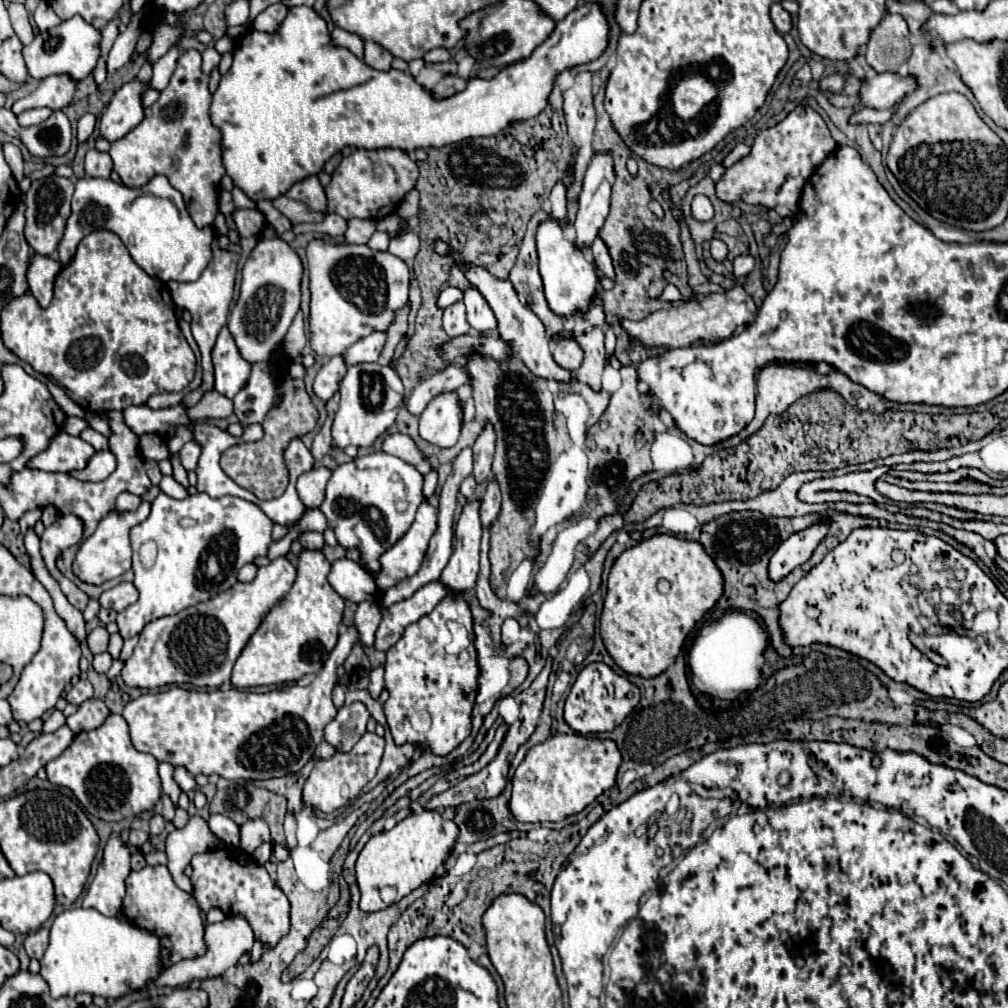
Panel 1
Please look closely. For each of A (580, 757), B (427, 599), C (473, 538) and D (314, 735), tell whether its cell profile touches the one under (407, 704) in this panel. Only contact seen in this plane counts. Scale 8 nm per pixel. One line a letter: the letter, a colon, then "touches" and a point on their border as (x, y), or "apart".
A: apart
B: touches (417, 621)
C: touches (455, 593)
D: apart

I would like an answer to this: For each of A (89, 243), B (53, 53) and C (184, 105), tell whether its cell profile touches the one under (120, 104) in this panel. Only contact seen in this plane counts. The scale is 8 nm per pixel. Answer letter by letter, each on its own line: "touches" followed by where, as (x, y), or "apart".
A: apart
B: apart
C: touches (132, 128)

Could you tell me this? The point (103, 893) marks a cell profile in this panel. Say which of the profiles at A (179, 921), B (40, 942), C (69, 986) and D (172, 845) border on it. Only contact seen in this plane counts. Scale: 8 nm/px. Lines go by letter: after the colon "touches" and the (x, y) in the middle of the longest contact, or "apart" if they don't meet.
A: touches (124, 891)
B: apart
C: touches (99, 911)
D: apart

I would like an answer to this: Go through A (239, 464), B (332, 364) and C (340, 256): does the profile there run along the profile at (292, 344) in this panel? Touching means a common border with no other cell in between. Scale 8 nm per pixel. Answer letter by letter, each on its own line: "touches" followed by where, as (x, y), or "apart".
A: touches (286, 353)
B: apart
C: touches (307, 335)

